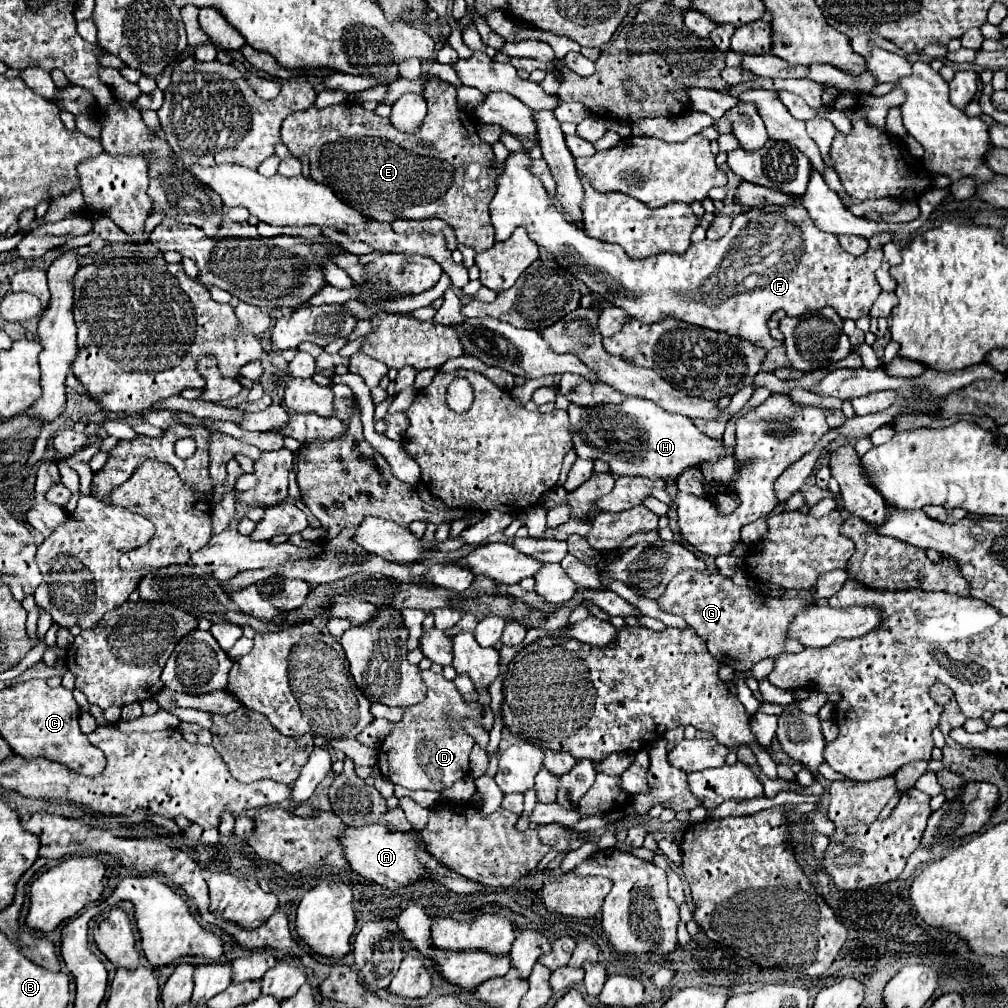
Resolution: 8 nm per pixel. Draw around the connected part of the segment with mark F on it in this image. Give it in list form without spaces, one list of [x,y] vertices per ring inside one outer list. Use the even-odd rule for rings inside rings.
[[[528,147],[522,151],[510,153],[504,161],[504,169],[498,175],[496,183],[496,195],[490,203],[490,215],[492,225],[496,229],[496,241],[504,241],[512,235],[516,227],[524,227],[532,241],[540,247],[544,247],[562,267],[572,271],[578,279],[582,279],[590,291],[606,295],[606,301],[614,303],[616,307],[628,311],[628,315],[636,317],[642,323],[656,323],[664,317],[674,317],[692,325],[708,327],[714,331],[724,331],[730,335],[742,335],[746,339],[752,339],[752,343],[764,347],[768,351],[762,369],[774,371],[778,367],[786,367],[786,351],[780,341],[774,341],[768,333],[768,319],[776,309],[784,309],[792,317],[800,317],[808,311],[816,311],[824,305],[830,305],[842,319],[860,319],[868,315],[872,303],[880,295],[880,287],[874,279],[874,271],[882,263],[882,247],[874,249],[868,247],[866,255],[850,255],[846,253],[836,235],[828,235],[820,231],[812,219],[808,217],[808,211],[800,203],[778,207],[756,207],[746,213],[734,215],[732,227],[726,237],[720,241],[704,239],[696,245],[690,245],[686,253],[674,255],[674,253],[662,253],[648,259],[632,261],[626,257],[620,245],[602,243],[596,239],[590,239],[582,229],[576,229],[566,217],[564,211],[554,205],[554,199],[544,189],[542,181],[530,171],[532,157],[528,153]]]

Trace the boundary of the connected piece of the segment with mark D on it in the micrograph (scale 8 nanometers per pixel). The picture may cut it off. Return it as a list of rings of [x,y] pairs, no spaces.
[[[426,669],[420,671],[420,677],[428,687],[426,699],[402,709],[400,721],[392,723],[392,731],[378,749],[378,765],[386,779],[406,789],[442,791],[468,775],[468,755],[474,747],[474,737],[464,729],[464,721],[472,719],[482,725],[484,715],[470,707],[456,685],[444,679],[442,673]]]

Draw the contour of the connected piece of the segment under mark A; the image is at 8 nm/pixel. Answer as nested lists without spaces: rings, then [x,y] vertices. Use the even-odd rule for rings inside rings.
[[[368,825],[368,827],[344,827],[340,833],[340,845],[344,857],[348,859],[352,871],[362,875],[364,879],[386,887],[388,891],[398,891],[400,885],[408,885],[418,879],[426,879],[424,863],[418,861],[416,851],[424,849],[416,837],[408,837],[408,833],[388,831],[386,825]]]

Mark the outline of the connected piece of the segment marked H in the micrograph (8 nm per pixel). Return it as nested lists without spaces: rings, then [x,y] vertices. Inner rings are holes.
[[[626,397],[620,405],[604,403],[596,407],[576,407],[576,403],[570,403],[568,407],[570,417],[570,429],[572,429],[572,445],[578,457],[582,459],[602,459],[610,465],[612,475],[642,475],[648,479],[668,479],[678,477],[684,469],[698,467],[704,461],[718,461],[720,457],[726,457],[722,443],[710,439],[708,435],[700,433],[692,419],[676,413],[668,413],[656,403],[650,403],[648,399],[640,397]]]

